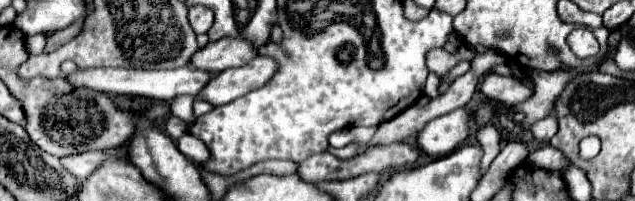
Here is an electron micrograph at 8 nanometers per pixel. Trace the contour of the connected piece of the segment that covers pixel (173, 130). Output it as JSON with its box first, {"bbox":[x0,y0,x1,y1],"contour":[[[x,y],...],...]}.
{"bbox":[166,116,186,140],"contour":[[[170,116],[166,120],[166,134],[172,138],[172,140],[178,140],[182,134],[186,134],[186,124],[182,120],[178,120],[176,116]]]}

